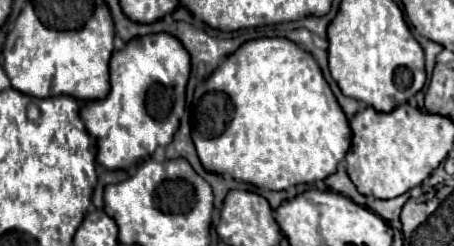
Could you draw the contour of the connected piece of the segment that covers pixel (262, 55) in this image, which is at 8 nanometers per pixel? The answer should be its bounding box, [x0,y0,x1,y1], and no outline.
[193,38,351,190]

